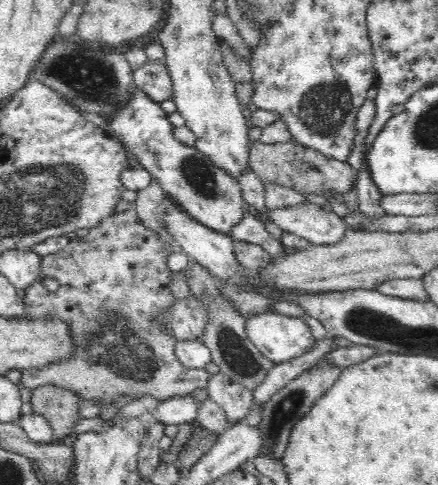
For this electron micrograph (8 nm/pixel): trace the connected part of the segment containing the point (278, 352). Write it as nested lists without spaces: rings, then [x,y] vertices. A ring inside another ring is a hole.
[[[266,311],[244,321],[248,340],[260,352],[281,363],[306,352],[316,340],[300,316]]]

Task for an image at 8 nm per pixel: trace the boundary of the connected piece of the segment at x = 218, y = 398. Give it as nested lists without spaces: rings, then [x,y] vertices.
[[[222,373],[212,376],[207,391],[208,397],[220,405],[230,425],[244,422],[255,403],[253,390]]]

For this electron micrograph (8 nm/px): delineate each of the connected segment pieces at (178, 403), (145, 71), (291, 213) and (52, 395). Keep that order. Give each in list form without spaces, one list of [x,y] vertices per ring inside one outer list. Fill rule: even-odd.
[[[191,395],[162,399],[151,412],[153,423],[183,425],[193,422],[197,415],[198,403]]]
[[[163,59],[146,61],[133,71],[133,80],[153,102],[162,103],[173,97],[173,82]]]
[[[302,201],[297,205],[268,209],[264,220],[280,228],[283,233],[296,234],[312,244],[339,241],[346,227],[340,216],[328,205]]]
[[[46,383],[32,390],[30,404],[34,414],[43,416],[45,420],[48,421],[50,429],[54,434],[52,435],[52,441],[63,442],[64,438],[68,438],[68,436],[74,434],[76,426],[78,426],[80,420],[82,420],[82,413],[80,413],[80,402],[82,402],[82,399],[80,393],[74,391],[74,389],[70,389],[70,387]]]

